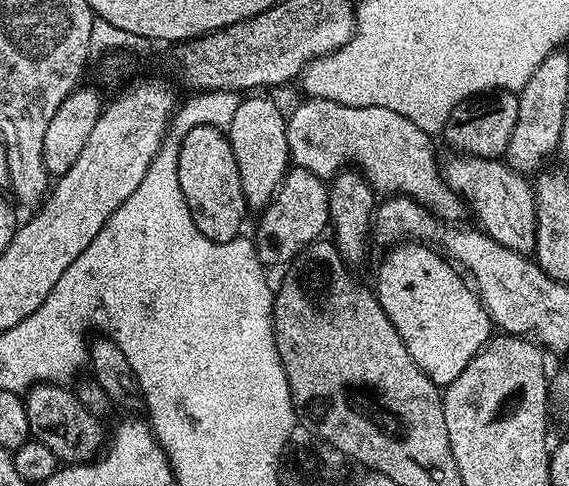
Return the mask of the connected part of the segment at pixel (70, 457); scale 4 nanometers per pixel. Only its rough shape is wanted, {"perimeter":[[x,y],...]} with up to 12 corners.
{"perimeter":[[68,385],[24,399],[30,435],[58,463],[98,457],[102,423]]}

